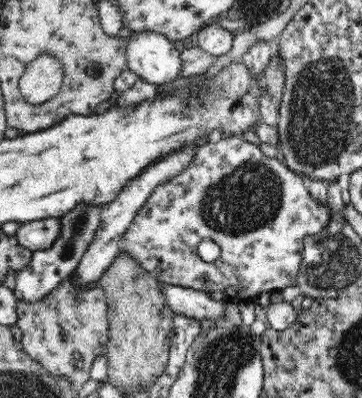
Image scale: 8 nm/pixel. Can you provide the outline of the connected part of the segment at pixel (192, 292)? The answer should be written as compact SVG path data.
M163 283L162 292L166 297L167 305L170 305L176 314L198 320L216 321L220 317L227 319L227 308L224 301L211 298L206 291Z

